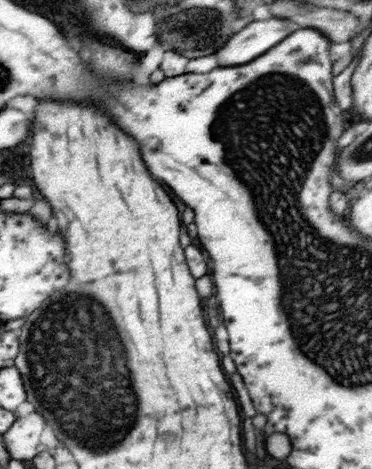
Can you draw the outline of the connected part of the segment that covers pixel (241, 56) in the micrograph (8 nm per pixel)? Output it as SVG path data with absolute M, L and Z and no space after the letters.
M278 19L248 23L244 29L236 33L236 37L232 37L232 41L228 41L228 45L220 47L220 53L214 53L216 65L230 67L248 63L272 45L276 45L278 41L282 41L286 35L288 31L284 29L284 23Z

